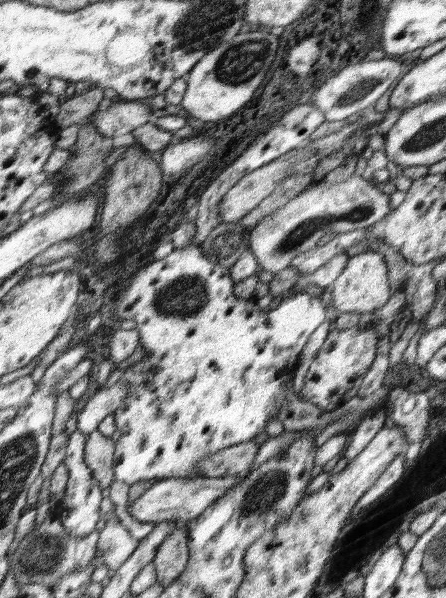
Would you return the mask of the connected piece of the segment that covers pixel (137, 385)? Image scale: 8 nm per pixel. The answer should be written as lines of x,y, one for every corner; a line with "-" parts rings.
196,245
174,249
165,258
142,266
129,280
130,282
120,289
120,296
116,296
117,304
114,313
121,322
128,319
136,321
138,332
140,332
140,341
144,347
144,352
147,353
140,363
129,366
117,381
122,385
127,385
128,393
123,398
122,405
113,413
115,425
122,433
120,440
115,442
113,476
115,480
126,482
129,485
142,482
142,480
159,481
166,478
202,477
199,468
197,468
199,463
230,446
253,441
258,434
266,432
270,420
278,418
288,392
294,390
294,374
286,374
286,370
290,366
298,364
298,358
306,346
306,340
324,322
324,304
320,302
321,297
314,298
311,293
306,293
304,290
296,296
288,298
288,300
282,300
278,306
270,307
268,310
256,308
256,316
254,316
254,308
242,308
242,311
230,312
232,306
236,306
236,302
238,302
236,297
232,296
234,294
234,280
230,278
230,270
228,267
220,265
218,258
208,258
206,253

